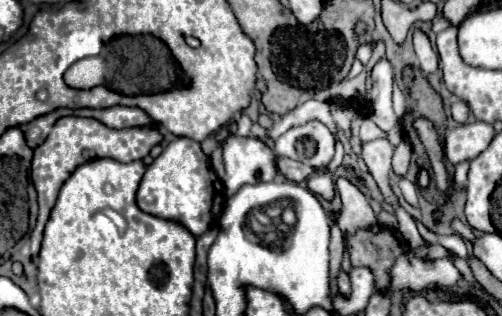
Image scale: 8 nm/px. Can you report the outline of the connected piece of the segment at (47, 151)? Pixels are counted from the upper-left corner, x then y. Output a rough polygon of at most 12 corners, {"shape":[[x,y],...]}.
{"shape":[[60,118],[34,150],[38,224],[30,252],[68,176],[92,158],[142,160],[160,126],[114,130],[94,118]]}

